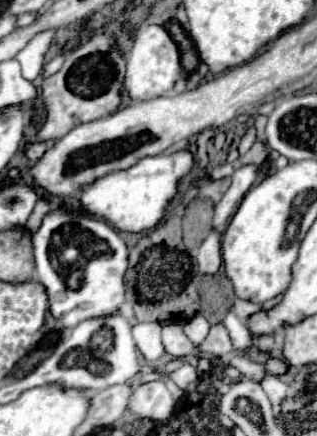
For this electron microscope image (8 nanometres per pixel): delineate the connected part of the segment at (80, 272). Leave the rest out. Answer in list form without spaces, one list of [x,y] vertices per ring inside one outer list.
[[[53,209],[43,219],[39,231],[33,233],[33,247],[35,247],[35,277],[39,283],[43,283],[47,291],[49,311],[67,329],[75,327],[85,319],[117,315],[121,311],[121,305],[125,303],[123,275],[127,269],[127,245],[121,239],[121,235],[103,219],[83,217],[61,209]]]

